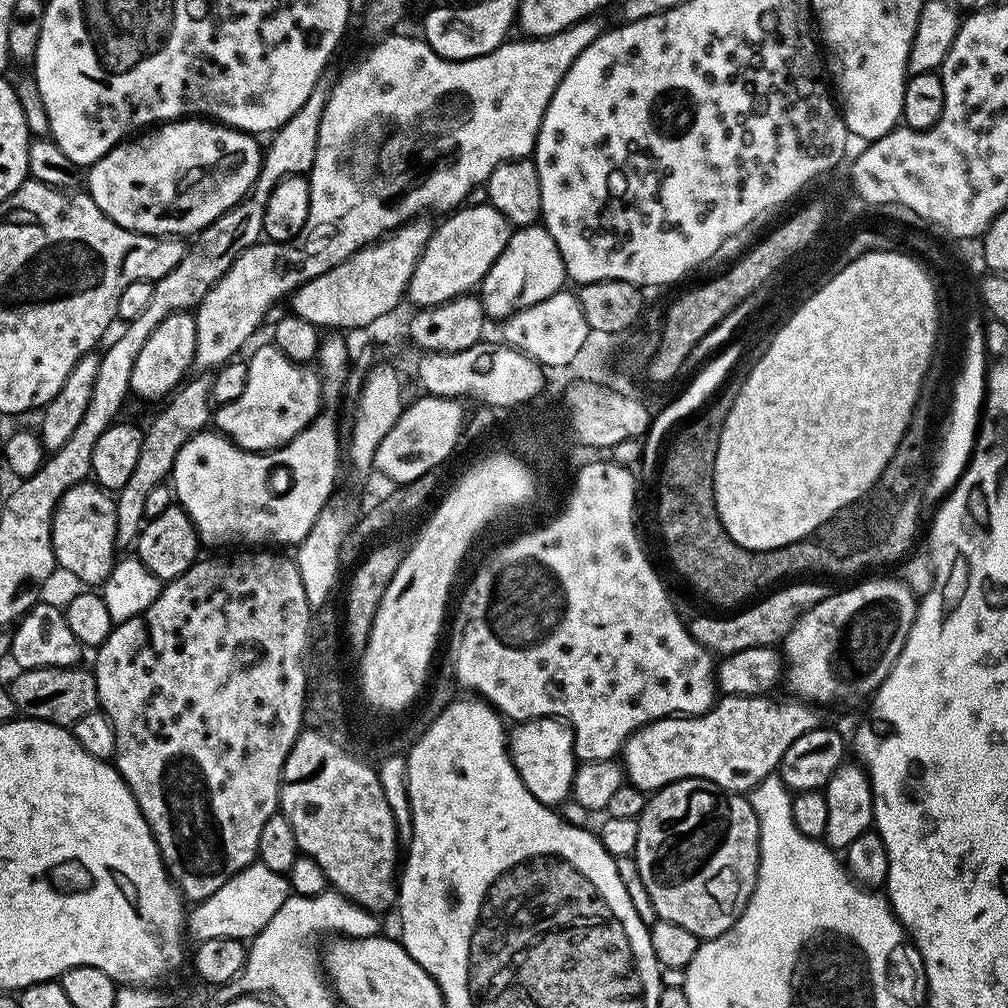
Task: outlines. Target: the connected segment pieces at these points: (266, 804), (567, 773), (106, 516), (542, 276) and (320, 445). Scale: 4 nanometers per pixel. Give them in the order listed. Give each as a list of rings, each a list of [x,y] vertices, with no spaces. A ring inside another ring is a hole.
[[[240,550],[237,556],[216,556],[220,554],[212,554],[209,560],[205,558],[197,559],[196,563],[191,564],[188,569],[178,578],[167,581],[161,587],[158,598],[145,612],[138,614],[134,618],[130,618],[126,622],[115,625],[112,633],[106,638],[106,642],[102,642],[96,649],[96,664],[94,663],[94,671],[96,681],[98,682],[98,698],[100,699],[99,711],[106,713],[110,718],[110,722],[114,726],[114,742],[116,743],[116,754],[114,763],[116,769],[120,771],[120,777],[126,782],[126,786],[130,790],[130,794],[134,794],[134,798],[138,802],[138,806],[142,810],[142,814],[146,818],[146,822],[150,826],[150,830],[156,839],[158,850],[162,854],[162,862],[166,866],[168,876],[175,882],[176,887],[180,890],[180,895],[188,902],[199,902],[210,898],[210,894],[214,894],[214,890],[218,890],[218,886],[222,886],[222,882],[226,882],[230,878],[234,878],[234,874],[238,874],[238,870],[242,870],[246,866],[257,863],[258,857],[258,838],[262,835],[262,826],[266,826],[266,822],[280,807],[280,775],[284,769],[286,758],[290,754],[290,750],[294,746],[294,742],[300,737],[303,718],[304,696],[307,694],[307,674],[306,655],[310,648],[308,635],[310,609],[306,602],[306,590],[302,590],[302,574],[298,574],[298,566],[295,559],[291,555],[279,556],[276,550]]]
[[[551,716],[539,720],[522,720],[507,733],[508,757],[518,770],[526,790],[538,798],[538,802],[559,806],[569,799],[576,773],[576,747],[572,741],[572,730],[567,724]]]
[[[95,482],[76,484],[66,490],[52,519],[52,545],[57,565],[81,580],[81,585],[103,585],[118,559],[115,499]]]
[[[533,226],[513,231],[509,235],[506,250],[484,275],[478,292],[484,304],[485,315],[491,319],[494,317],[498,318],[497,320],[505,320],[523,308],[550,298],[550,294],[561,291],[565,284],[562,254],[554,238],[550,238],[544,227]]]
[[[327,414],[316,417],[298,435],[281,448],[270,452],[248,452],[239,448],[233,440],[215,430],[200,432],[182,450],[172,467],[170,487],[174,500],[184,513],[192,519],[201,545],[216,550],[219,544],[240,544],[236,546],[299,546],[310,534],[310,526],[320,516],[322,509],[329,507],[336,488],[336,471],[342,460],[342,440],[336,433],[336,420]]]

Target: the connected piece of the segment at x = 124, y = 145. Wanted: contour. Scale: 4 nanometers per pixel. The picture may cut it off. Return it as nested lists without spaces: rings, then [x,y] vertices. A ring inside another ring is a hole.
[[[185,118],[183,120],[166,120],[157,124],[131,138],[123,140],[114,150],[110,150],[98,162],[90,165],[86,172],[86,191],[103,211],[116,223],[131,232],[141,232],[147,236],[179,236],[181,238],[191,237],[200,232],[210,222],[217,220],[222,214],[226,214],[236,204],[247,196],[248,191],[254,186],[258,178],[258,170],[262,159],[262,144],[259,144],[255,135],[247,132],[239,132],[236,128],[229,128],[227,124],[219,123],[211,118]]]

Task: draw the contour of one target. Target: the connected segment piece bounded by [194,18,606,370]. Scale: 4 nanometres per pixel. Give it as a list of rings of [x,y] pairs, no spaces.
[[[585,18],[579,20],[577,24],[572,24],[566,30],[562,30],[558,34],[553,36],[546,36],[543,38],[519,38],[520,40],[515,40],[515,38],[509,39],[503,44],[499,44],[498,47],[492,51],[490,54],[486,54],[482,58],[470,58],[469,60],[447,60],[442,58],[438,54],[434,54],[434,50],[430,50],[430,46],[422,39],[416,38],[416,41],[412,41],[410,37],[404,36],[401,40],[388,40],[392,38],[384,38],[381,44],[376,44],[368,53],[365,54],[361,60],[356,60],[340,77],[336,80],[336,85],[331,89],[327,89],[326,95],[324,97],[324,109],[322,110],[322,120],[318,122],[318,150],[314,150],[314,166],[306,174],[306,179],[308,181],[308,189],[310,190],[310,210],[306,214],[306,222],[302,226],[302,230],[294,237],[293,240],[285,240],[283,242],[264,242],[258,243],[254,246],[250,246],[245,252],[238,257],[235,262],[230,266],[230,270],[226,270],[226,274],[223,278],[218,281],[217,284],[212,287],[209,292],[206,294],[206,298],[202,298],[202,302],[196,305],[194,309],[194,315],[196,317],[196,359],[194,361],[195,367],[200,370],[215,370],[220,367],[222,364],[227,364],[229,360],[233,359],[237,355],[236,352],[256,331],[260,328],[260,323],[264,320],[264,315],[279,302],[280,299],[291,297],[292,293],[300,287],[301,284],[310,282],[310,278],[318,278],[318,274],[326,274],[326,270],[330,270],[334,266],[338,266],[338,262],[342,262],[346,258],[350,258],[350,254],[354,254],[360,248],[364,248],[367,244],[374,243],[375,240],[379,240],[381,236],[393,232],[396,228],[401,228],[402,225],[408,223],[409,220],[415,220],[417,218],[423,217],[425,214],[428,214],[428,211],[440,212],[439,214],[448,214],[453,210],[461,207],[465,203],[464,200],[468,195],[471,194],[472,188],[476,188],[483,185],[490,178],[490,174],[496,169],[499,164],[505,164],[511,160],[523,160],[525,158],[531,157],[533,155],[535,146],[536,146],[536,135],[538,130],[542,126],[542,118],[546,114],[548,109],[548,103],[550,98],[554,94],[554,90],[558,90],[558,86],[562,82],[562,78],[570,70],[572,63],[578,58],[578,54],[582,54],[582,50],[586,50],[586,46],[590,46],[590,42],[594,42],[599,36],[600,33],[605,31],[606,24],[603,24],[602,21],[596,20],[600,18]]]

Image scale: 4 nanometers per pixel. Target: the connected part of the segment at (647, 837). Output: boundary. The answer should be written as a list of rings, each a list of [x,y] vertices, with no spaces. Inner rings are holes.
[[[679,780],[648,796],[648,805],[638,820],[634,855],[638,874],[642,874],[642,882],[650,893],[650,902],[654,902],[657,917],[666,922],[678,922],[678,926],[690,930],[690,934],[700,937],[701,941],[712,940],[726,934],[726,930],[738,922],[756,889],[760,865],[758,814],[754,814],[754,806],[747,795],[725,792],[709,780]]]

